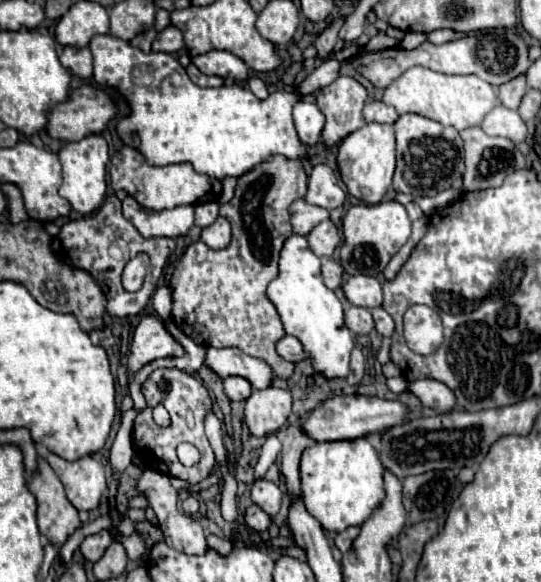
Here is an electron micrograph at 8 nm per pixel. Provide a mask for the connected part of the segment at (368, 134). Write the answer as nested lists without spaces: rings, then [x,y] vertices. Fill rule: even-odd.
[[[367,123],[365,127],[351,133],[337,151],[341,179],[347,185],[347,191],[365,201],[365,203],[379,203],[387,189],[391,187],[393,171],[395,171],[395,133],[391,125],[381,123]]]

